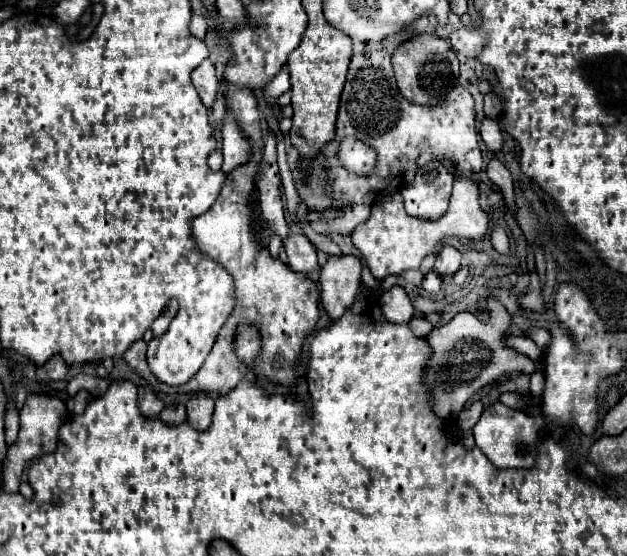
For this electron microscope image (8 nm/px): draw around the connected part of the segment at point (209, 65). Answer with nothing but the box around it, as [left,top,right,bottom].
[193,60,219,108]

